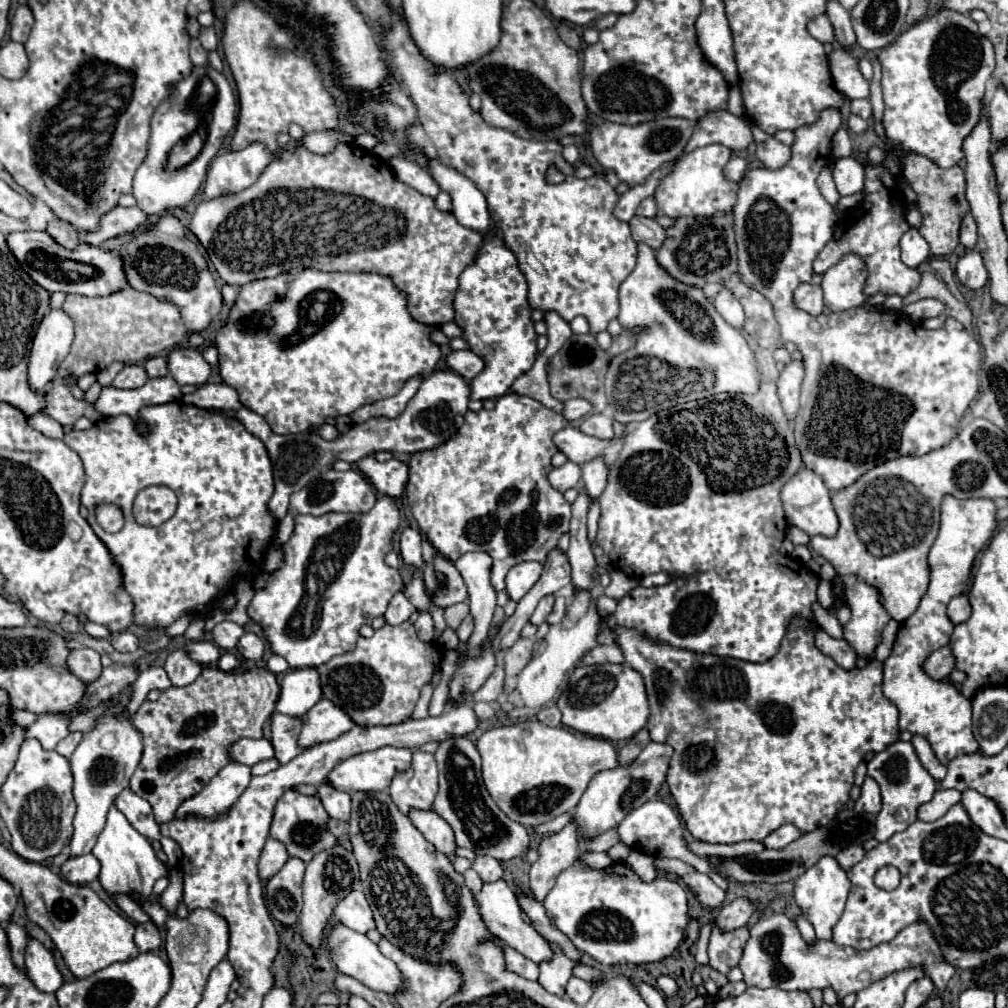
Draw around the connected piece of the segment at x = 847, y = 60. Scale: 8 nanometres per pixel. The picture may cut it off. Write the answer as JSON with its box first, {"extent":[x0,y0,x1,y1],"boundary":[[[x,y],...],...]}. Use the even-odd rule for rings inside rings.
{"extent":[828,48,870,100],"boundary":[[[846,48],[832,50],[828,54],[828,60],[830,60],[832,78],[838,84],[836,88],[838,92],[842,92],[850,100],[870,96],[870,86],[868,86],[868,80],[864,80],[864,76],[860,74],[858,60]]]}

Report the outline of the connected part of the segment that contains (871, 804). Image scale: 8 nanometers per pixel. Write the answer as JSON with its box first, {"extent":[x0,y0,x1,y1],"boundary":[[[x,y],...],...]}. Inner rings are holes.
{"extent":[854,776,882,814],"boundary":[[[866,776],[864,784],[862,784],[862,794],[854,804],[856,812],[868,812],[868,814],[878,814],[882,808],[882,796],[880,796],[880,788],[878,784]]]}

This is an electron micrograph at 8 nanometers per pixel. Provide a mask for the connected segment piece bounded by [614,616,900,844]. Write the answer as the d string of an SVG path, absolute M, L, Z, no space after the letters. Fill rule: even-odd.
M792 616L790 624L786 628L786 636L780 644L780 650L776 652L776 656L772 656L770 660L766 660L762 664L678 650L678 648L672 648L672 646L663 642L654 643L648 638L642 638L634 630L616 628L614 632L618 636L618 646L620 646L620 650L626 658L626 663L644 678L648 702L650 702L650 718L648 718L650 740L660 742L660 744L668 744L668 746L674 748L672 764L668 768L666 782L668 782L672 800L674 800L682 820L686 822L686 828L690 830L690 834L696 840L716 842L716 844L734 844L734 842L742 842L742 840L762 842L762 838L766 838L772 830L776 830L782 824L794 824L802 832L810 832L810 830L816 830L820 826L826 826L836 816L836 812L848 802L850 788L854 786L854 770L864 760L866 752L882 752L886 746L890 746L892 742L898 740L898 734L900 734L900 730L898 730L898 708L890 700L886 700L884 694L882 694L882 662L874 658L874 660L868 660L868 664L864 668L856 666L852 670L844 670L830 656L822 654L814 646L814 634L816 634L814 620L808 620L808 618L802 618L802 616ZM696 666L700 666L700 702L696 698L692 698L678 684L678 680L674 676L676 670L692 670Z

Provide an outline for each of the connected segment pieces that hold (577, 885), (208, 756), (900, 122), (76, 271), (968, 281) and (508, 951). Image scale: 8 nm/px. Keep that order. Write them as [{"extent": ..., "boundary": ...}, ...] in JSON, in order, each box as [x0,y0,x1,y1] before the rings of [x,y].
[{"extent":[542,858,690,966],"boundary":[[[576,858],[572,868],[566,868],[556,878],[554,888],[548,892],[542,904],[554,926],[564,932],[580,952],[590,954],[594,960],[606,966],[658,962],[672,956],[682,942],[686,924],[690,920],[686,890],[678,882],[666,876],[656,876],[652,882],[646,882],[622,860],[610,864],[604,870],[594,870]]]},{"extent":[130,666,280,824],"boundary":[[[254,666],[254,668],[242,670],[242,672],[222,672],[222,670],[204,668],[202,674],[200,674],[192,684],[182,686],[182,688],[168,688],[168,690],[162,690],[158,700],[154,700],[154,702],[146,700],[146,702],[140,706],[140,710],[138,710],[136,716],[134,716],[134,728],[142,734],[144,752],[142,752],[142,760],[140,760],[136,772],[134,772],[132,780],[130,780],[130,790],[132,790],[134,794],[138,794],[140,798],[144,798],[144,800],[150,802],[150,806],[152,806],[152,810],[154,810],[154,816],[156,816],[156,822],[158,822],[158,824],[162,824],[162,822],[170,822],[170,820],[174,818],[174,812],[176,812],[176,808],[178,808],[178,804],[180,804],[182,800],[186,800],[186,798],[194,796],[196,792],[200,792],[200,790],[202,790],[202,788],[204,788],[204,786],[206,786],[206,784],[208,784],[208,782],[220,772],[220,768],[224,768],[226,764],[232,762],[232,756],[230,756],[228,748],[230,748],[236,740],[240,740],[240,738],[260,738],[260,736],[262,736],[262,728],[264,728],[264,724],[266,724],[268,716],[270,716],[270,714],[274,712],[274,708],[276,708],[278,694],[280,694],[278,680],[276,680],[276,676],[274,676],[270,670],[266,670],[266,668],[256,668],[256,666]]]},{"extent":[878,8,994,168],"boundary":[[[940,8],[934,16],[920,20],[906,32],[902,32],[894,44],[882,48],[878,60],[882,64],[882,92],[886,106],[882,122],[890,144],[924,154],[942,168],[950,168],[964,160],[962,144],[970,136],[972,128],[980,122],[984,110],[986,82],[992,78],[994,72],[992,42],[978,32],[978,24],[960,12]]]},{"extent":[6,232,128,296],"boundary":[[[10,232],[6,234],[6,244],[16,256],[18,264],[26,262],[26,272],[48,292],[66,292],[82,296],[110,296],[128,286],[124,280],[124,264],[120,264],[118,250],[106,250],[102,246],[92,246],[80,242],[74,250],[60,246],[46,232]]]},{"extent":[956,250,988,290],"boundary":[[[970,250],[958,260],[956,276],[970,290],[978,290],[986,284],[988,272],[984,268],[984,262],[982,262],[982,256],[978,250]]]},{"extent":[504,948,538,980],"boundary":[[[504,948],[504,954],[506,954],[506,966],[520,974],[522,978],[526,980],[538,980],[538,964],[534,964],[532,960],[524,958],[520,952],[516,952],[514,948]]]}]

